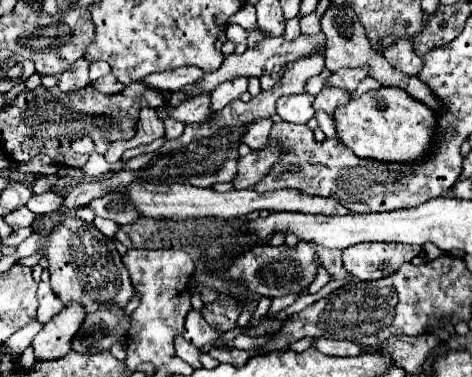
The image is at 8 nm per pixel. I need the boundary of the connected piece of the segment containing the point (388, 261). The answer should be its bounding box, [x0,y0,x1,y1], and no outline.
[343,242,419,280]

